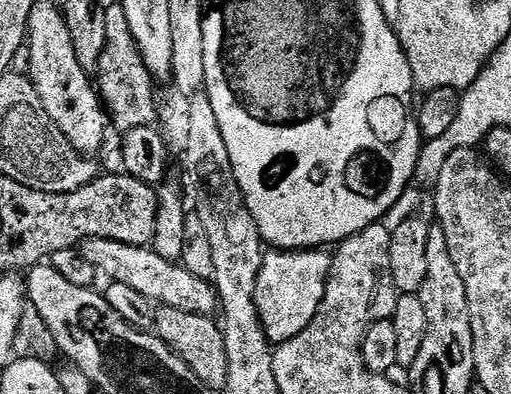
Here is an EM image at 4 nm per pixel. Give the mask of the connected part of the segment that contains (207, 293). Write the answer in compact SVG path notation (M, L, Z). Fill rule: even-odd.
M90 237L81 246L84 259L92 263L95 274L106 276L116 283L125 283L140 291L155 306L176 307L176 311L188 311L191 315L214 317L219 312L218 291L210 281L192 275L176 261L165 261L152 247L116 243L116 239L96 239Z

